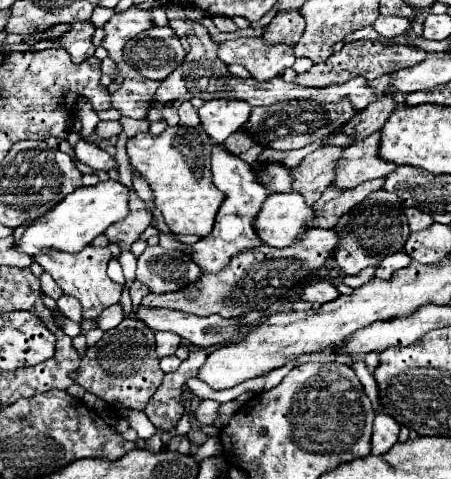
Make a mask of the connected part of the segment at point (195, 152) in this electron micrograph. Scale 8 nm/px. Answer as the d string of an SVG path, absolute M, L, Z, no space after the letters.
M174 126L174 128L166 128L160 136L152 136L150 132L146 132L146 134L136 134L134 138L130 138L130 140L128 140L126 148L128 148L128 156L130 156L132 166L134 166L140 174L144 174L144 178L148 180L148 184L150 184L150 188L152 188L152 192L154 192L156 208L162 212L162 216L164 216L164 220L166 220L166 224L168 224L170 232L174 232L174 234L196 234L196 236L202 236L202 238L204 238L204 236L208 236L208 234L210 234L210 230L212 230L212 226L214 226L214 218L216 218L218 208L220 208L220 206L222 206L222 202L224 202L224 194L214 186L214 182L212 182L212 174L210 174L210 168L208 168L210 138L208 138L208 136L204 136L204 134L198 134L198 132L188 134L188 130L192 130L192 128L186 128L186 126Z

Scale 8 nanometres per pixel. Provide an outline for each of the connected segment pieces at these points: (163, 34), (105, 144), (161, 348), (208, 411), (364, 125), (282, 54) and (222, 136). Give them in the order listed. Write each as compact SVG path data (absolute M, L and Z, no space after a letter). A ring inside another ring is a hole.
M152 26L124 46L124 62L150 80L164 80L182 64L184 56L186 52L170 26Z
M100 121L94 134L88 138L88 141L106 150L112 157L115 157L116 149L109 142L109 139L114 135L119 135L121 132L122 126L119 121Z
M156 332L156 354L158 358L170 356L176 352L176 348L180 346L182 338L172 334L172 332Z
M202 400L202 404L196 408L196 418L202 424L214 424L216 416L218 416L218 408L220 404L214 400Z
M390 92L382 94L368 108L356 112L356 116L344 126L344 132L346 134L354 132L358 140L366 138L368 134L372 134L372 132L376 132L376 130L380 130L384 126L384 122L392 114L392 110L394 110L394 96Z
M236 38L218 44L218 58L226 64L242 64L256 80L268 80L294 64L294 46L266 44L264 38Z
M210 100L198 110L202 128L214 140L224 144L226 138L240 130L250 116L250 104L244 100Z

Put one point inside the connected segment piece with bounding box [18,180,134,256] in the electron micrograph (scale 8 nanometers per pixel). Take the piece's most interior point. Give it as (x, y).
(89, 210)

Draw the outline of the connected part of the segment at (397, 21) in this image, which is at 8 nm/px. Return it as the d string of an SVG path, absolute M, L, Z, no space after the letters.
M378 16L376 22L372 24L372 28L384 36L384 38L394 38L394 36L402 36L404 30L408 30L408 18L400 18L400 16Z

